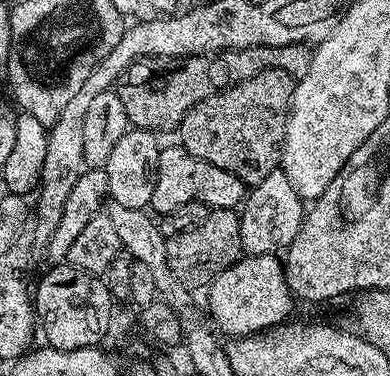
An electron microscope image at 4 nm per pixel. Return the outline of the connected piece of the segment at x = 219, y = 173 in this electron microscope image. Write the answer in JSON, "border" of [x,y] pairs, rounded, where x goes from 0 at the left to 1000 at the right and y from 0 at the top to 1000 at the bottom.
{"border":[[[462,386],[415,391],[405,420],[405,457],[400,460],[400,503],[390,503],[385,551],[405,559],[408,574],[441,566],[462,545],[518,540],[526,551],[618,553],[633,516],[636,497],[579,449],[554,449],[554,439],[533,439],[533,428],[513,428],[513,418],[492,418]]]}

